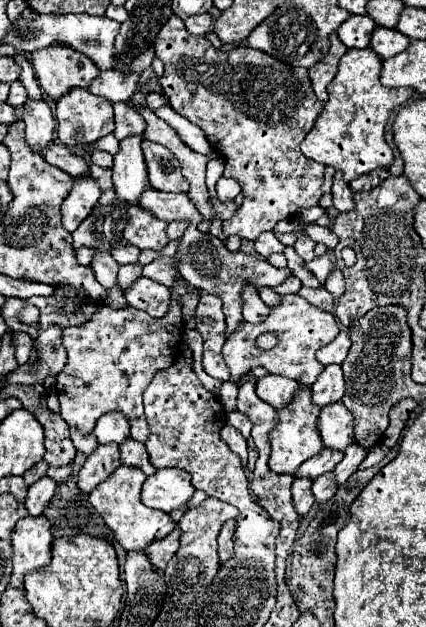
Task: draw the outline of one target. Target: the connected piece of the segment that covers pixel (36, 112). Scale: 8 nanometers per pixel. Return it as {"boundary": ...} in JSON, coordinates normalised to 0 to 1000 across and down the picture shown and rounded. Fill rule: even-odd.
{"boundary":[[[63,159],[49,179],[49,191],[59,195],[59,226],[63,233],[96,246],[120,226],[134,191],[106,159]]]}

